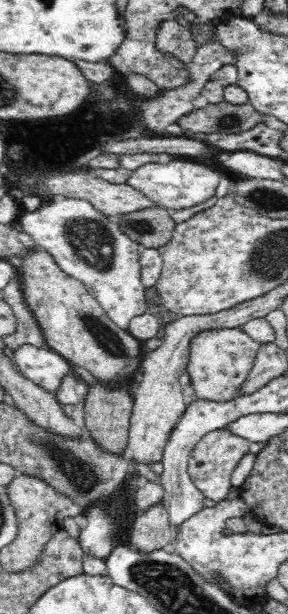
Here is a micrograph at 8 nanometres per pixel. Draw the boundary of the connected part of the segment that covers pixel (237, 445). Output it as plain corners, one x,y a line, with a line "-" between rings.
227,428
210,431
196,443
195,449
188,457
188,471
191,481
204,497
213,499
215,502
225,499
232,486
231,475
240,459
249,452
249,444
248,439
227,430

